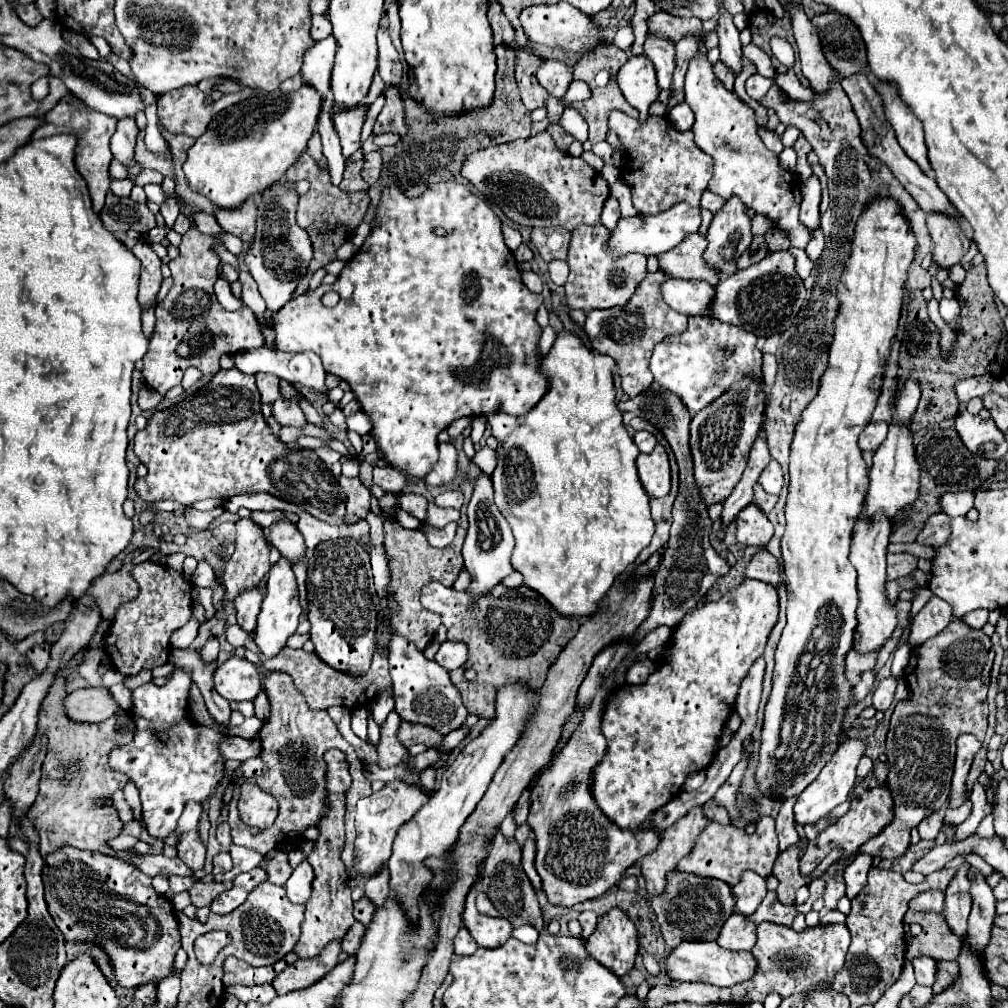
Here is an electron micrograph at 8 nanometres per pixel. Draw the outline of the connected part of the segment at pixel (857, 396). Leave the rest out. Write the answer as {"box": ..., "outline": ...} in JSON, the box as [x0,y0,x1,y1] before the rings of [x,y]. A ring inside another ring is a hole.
{"box":[755,199,915,799],"outline":[[[875,199],[875,203],[871,203],[871,207],[867,207],[867,211],[863,213],[863,219],[859,219],[857,223],[851,259],[837,287],[841,311],[835,319],[835,335],[829,349],[829,367],[821,379],[817,397],[803,411],[801,421],[797,423],[795,429],[795,439],[791,443],[791,461],[789,461],[791,481],[789,481],[789,495],[785,505],[787,525],[781,537],[785,587],[787,587],[787,625],[783,629],[781,641],[775,651],[773,689],[765,705],[761,745],[759,745],[759,765],[755,769],[757,789],[763,797],[787,799],[799,795],[831,761],[833,753],[839,747],[839,733],[845,719],[845,709],[857,703],[851,695],[853,685],[845,677],[845,657],[851,651],[851,645],[861,655],[879,651],[897,627],[897,607],[889,603],[885,595],[885,583],[887,583],[885,555],[887,555],[891,531],[887,531],[887,523],[875,523],[871,531],[867,531],[867,523],[863,523],[861,511],[863,511],[863,491],[867,491],[867,467],[861,457],[857,437],[871,421],[871,413],[879,397],[881,373],[891,349],[891,341],[897,333],[901,305],[903,305],[903,283],[907,279],[907,271],[913,261],[913,255],[915,255],[915,235],[911,235],[907,221],[899,215],[899,207],[895,207],[891,199]],[[853,527],[855,527],[855,539],[851,547]],[[855,579],[859,591],[859,607],[857,607]]]}

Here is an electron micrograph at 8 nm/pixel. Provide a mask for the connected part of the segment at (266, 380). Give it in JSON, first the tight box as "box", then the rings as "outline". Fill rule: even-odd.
{"box":[255,373,279,403],"outline":[[[257,373],[255,379],[261,393],[261,403],[273,403],[279,397],[279,377],[271,373]]]}

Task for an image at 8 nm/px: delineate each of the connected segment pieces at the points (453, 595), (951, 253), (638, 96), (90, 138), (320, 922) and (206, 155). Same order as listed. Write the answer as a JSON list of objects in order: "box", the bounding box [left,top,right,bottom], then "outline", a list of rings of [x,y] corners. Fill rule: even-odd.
[{"box":[421,583,579,719],"outline":[[[429,583],[423,587],[421,603],[425,609],[441,615],[443,625],[449,629],[449,641],[463,641],[467,645],[469,657],[465,665],[449,673],[449,677],[459,689],[467,711],[485,719],[495,717],[495,695],[505,683],[523,681],[533,691],[541,687],[553,657],[559,655],[559,643],[573,639],[575,625],[579,625],[579,619],[563,619],[557,615],[557,611],[553,611],[553,607],[545,603],[545,599],[539,599],[539,595],[535,595],[529,587],[509,589],[499,585],[487,599],[479,599],[479,603],[475,603],[475,611],[471,613],[471,607],[467,607],[467,603],[471,603],[467,593],[457,593],[441,583]],[[467,667],[477,671],[477,679],[473,683],[463,679],[463,671]]]},{"box":[927,213,971,269],"outline":[[[929,213],[927,227],[935,243],[933,259],[939,263],[939,267],[951,269],[967,253],[971,241],[959,227],[959,221],[943,213]]]},{"box":[617,55,659,123],"outline":[[[643,55],[629,57],[629,61],[617,73],[617,83],[625,99],[639,111],[639,123],[643,123],[651,103],[655,103],[659,95],[653,63]]]},{"box":[31,95,117,213],"outline":[[[65,95],[45,117],[45,125],[41,125],[31,139],[43,139],[43,137],[51,137],[57,133],[71,133],[77,137],[77,147],[75,147],[75,167],[79,171],[79,175],[87,181],[87,189],[93,201],[93,211],[101,213],[103,205],[105,205],[105,195],[111,183],[109,177],[109,163],[113,159],[111,151],[109,151],[109,139],[115,133],[115,125],[117,119],[111,119],[109,115],[99,115],[95,111],[91,111],[89,107],[83,107],[83,103],[79,103],[79,99],[75,99],[73,95]]]},{"box":[295,751,355,959],"outline":[[[339,751],[327,753],[327,791],[329,791],[329,807],[327,815],[323,817],[323,823],[319,825],[321,837],[315,843],[313,853],[307,857],[315,871],[313,879],[313,891],[309,901],[305,903],[305,919],[301,923],[301,939],[295,945],[295,953],[299,959],[313,959],[317,957],[327,943],[341,941],[345,933],[351,929],[351,923],[355,923],[353,917],[353,901],[351,901],[351,889],[347,887],[347,869],[341,861],[341,851],[345,845],[345,827],[343,827],[343,795],[345,789],[351,785],[349,781],[347,763],[343,763],[343,755]]]},{"box":[183,85,323,207],"outline":[[[303,85],[301,89],[291,93],[285,93],[281,89],[275,89],[271,93],[265,91],[221,111],[187,153],[183,171],[187,175],[191,189],[207,195],[207,199],[217,207],[235,207],[241,205],[247,197],[257,195],[259,191],[263,191],[263,187],[269,187],[273,181],[281,179],[285,171],[305,151],[307,141],[317,129],[321,103],[323,103],[321,95],[313,87]]]}]

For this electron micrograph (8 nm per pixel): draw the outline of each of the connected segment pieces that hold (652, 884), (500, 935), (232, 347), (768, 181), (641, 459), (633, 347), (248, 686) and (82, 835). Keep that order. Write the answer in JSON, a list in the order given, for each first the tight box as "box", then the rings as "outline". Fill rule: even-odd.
[{"box":[641,805,707,899],"outline":[[[697,805],[679,821],[675,821],[671,827],[667,827],[661,833],[661,841],[655,851],[645,855],[641,859],[641,875],[647,883],[649,899],[663,893],[665,887],[665,875],[675,871],[675,863],[691,851],[691,843],[695,843],[695,835],[703,831],[707,825],[707,817],[703,813],[703,807]]]},{"box":[463,876,513,949],"outline":[[[481,876],[476,879],[467,895],[467,903],[463,911],[463,927],[469,931],[469,935],[475,939],[479,947],[495,949],[495,947],[501,947],[511,937],[513,927],[505,919],[477,913],[475,887],[480,878]]]},{"box":[143,197,263,395],"outline":[[[183,197],[177,199],[181,203],[181,213],[191,221],[191,229],[183,235],[179,245],[179,257],[169,261],[173,287],[167,297],[157,303],[155,309],[155,331],[149,337],[149,349],[143,357],[143,377],[149,387],[165,395],[171,387],[181,385],[183,373],[187,367],[197,367],[203,375],[215,375],[219,371],[219,357],[223,353],[235,355],[239,351],[259,349],[263,347],[263,339],[259,339],[259,327],[255,327],[255,315],[241,307],[237,311],[227,311],[217,301],[213,293],[213,283],[217,281],[219,255],[215,253],[215,245],[223,245],[223,237],[203,235],[197,231],[193,217],[197,209],[187,203]],[[185,343],[185,351],[183,351]]]},{"box":[685,53,809,249],"outline":[[[697,53],[689,63],[685,75],[685,101],[695,113],[695,143],[713,157],[713,179],[709,181],[709,189],[723,199],[739,195],[755,213],[767,215],[775,227],[785,229],[793,247],[805,249],[809,231],[799,223],[801,179],[795,173],[781,169],[779,157],[769,151],[757,135],[753,111],[715,79],[707,55]]]},{"box":[637,445,671,499],"outline":[[[657,445],[651,453],[641,453],[637,457],[637,471],[645,491],[657,499],[665,497],[671,489],[671,469],[663,445]]]},{"box":[585,271,687,397],"outline":[[[663,271],[649,273],[643,279],[639,291],[635,291],[631,301],[627,303],[627,307],[619,307],[619,309],[613,307],[611,311],[591,311],[587,315],[585,333],[591,341],[591,349],[595,353],[609,355],[615,359],[617,373],[621,377],[621,387],[629,397],[643,393],[653,381],[653,375],[649,371],[649,359],[653,347],[659,341],[663,341],[667,335],[677,335],[687,329],[687,317],[679,315],[677,311],[671,311],[671,307],[663,303],[661,283],[665,279],[667,275]]]},{"box":[215,655,261,701],"outline":[[[231,655],[215,671],[215,689],[227,701],[251,701],[261,691],[261,677],[251,661]]]},{"box":[27,675,133,855],"outline":[[[57,675],[49,695],[45,697],[37,729],[47,733],[49,745],[43,761],[43,775],[39,781],[39,795],[29,809],[27,817],[35,825],[41,837],[41,855],[49,855],[51,851],[71,845],[77,849],[115,853],[105,845],[105,841],[119,835],[123,823],[115,811],[115,807],[99,807],[97,801],[105,795],[113,795],[117,789],[123,789],[127,783],[127,775],[109,767],[109,753],[113,747],[121,747],[131,743],[133,735],[119,735],[115,731],[116,718],[111,717],[101,723],[77,723],[71,721],[65,713],[66,677]]]}]

